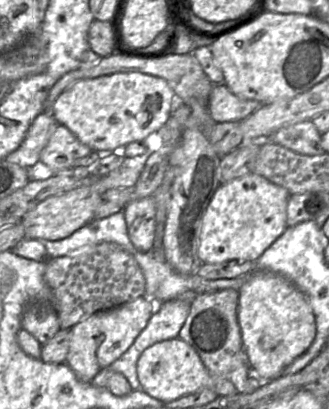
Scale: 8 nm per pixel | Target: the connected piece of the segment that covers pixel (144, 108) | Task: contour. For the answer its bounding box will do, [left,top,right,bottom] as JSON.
[52,72,175,158]

